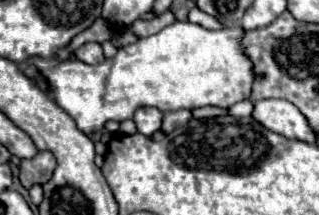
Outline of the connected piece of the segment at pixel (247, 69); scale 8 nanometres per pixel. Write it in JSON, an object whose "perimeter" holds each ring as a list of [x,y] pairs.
{"perimeter":[[[173,22],[161,32],[121,48],[113,58],[95,66],[77,62],[75,58],[65,60],[61,64],[57,60],[45,60],[45,58],[33,58],[33,62],[37,70],[41,70],[43,76],[47,78],[47,84],[53,90],[53,100],[57,102],[57,106],[61,106],[77,122],[77,128],[81,132],[93,134],[99,132],[107,120],[121,122],[125,118],[131,118],[137,106],[153,106],[161,112],[167,112],[181,108],[193,110],[203,106],[229,108],[237,102],[249,100],[257,74],[255,74],[255,64],[249,58],[243,40],[245,40],[243,28],[207,30],[191,22]]]}

